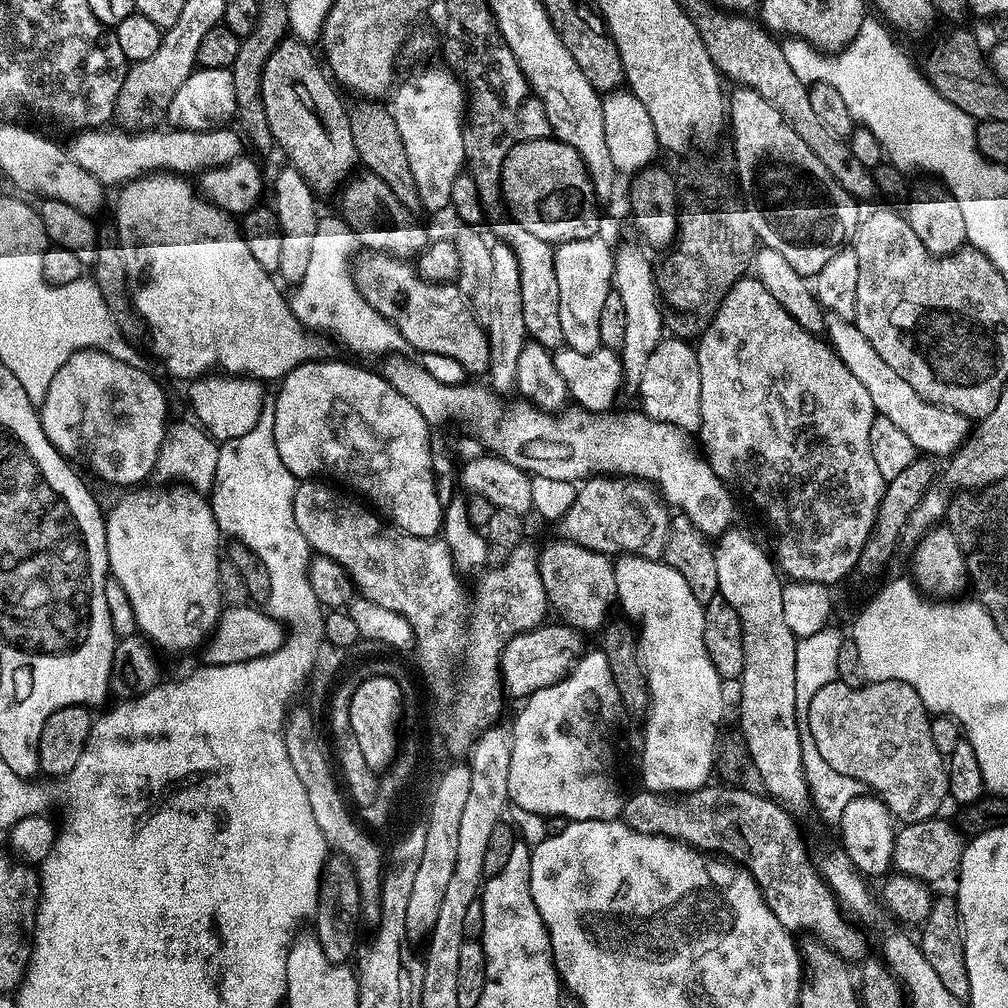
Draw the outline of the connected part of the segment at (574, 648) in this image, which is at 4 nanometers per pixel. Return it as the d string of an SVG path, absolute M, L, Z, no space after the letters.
M551 622L524 631L504 644L500 656L501 683L503 691L510 697L525 699L539 689L552 686L568 674L569 667L583 653L583 635L579 629L562 622Z

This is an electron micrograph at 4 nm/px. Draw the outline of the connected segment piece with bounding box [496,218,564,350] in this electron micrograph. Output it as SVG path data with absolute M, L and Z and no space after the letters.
M505 218L496 224L496 232L501 241L512 247L518 258L518 278L522 294L522 318L524 331L533 341L549 350L555 350L564 344L562 338L562 322L558 322L558 278L554 274L553 245L535 234L530 234L526 226L516 220Z

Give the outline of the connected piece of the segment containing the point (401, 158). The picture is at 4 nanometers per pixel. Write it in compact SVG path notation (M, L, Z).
M360 102L356 109L354 107L351 109L348 121L357 161L361 165L364 163L363 167L367 171L382 178L382 182L386 182L386 186L390 186L390 190L394 190L398 202L402 202L407 208L413 210L419 209L421 203L416 193L416 183L408 169L406 150L402 146L398 126L394 126L391 111L385 105L383 108L380 102Z

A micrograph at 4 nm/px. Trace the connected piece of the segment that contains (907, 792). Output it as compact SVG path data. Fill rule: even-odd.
M884 680L874 681L872 683L864 682L861 683L861 688L851 688L848 684L851 683L833 682L824 686L814 694L814 698L810 702L806 713L806 719L808 719L808 728L806 724L806 732L807 735L808 732L812 735L810 744L817 748L818 753L822 754L822 758L824 758L838 774L849 775L850 778L857 779L858 782L864 785L865 789L871 790L879 799L883 800L884 805L892 812L893 817L895 817L897 821L909 822L935 817L937 813L940 812L940 803L946 800L948 796L948 772L946 769L946 760L942 755L941 749L939 747L930 748L930 742L938 742L938 740L934 735L934 731L932 731L931 722L928 721L928 719L930 719L930 713L928 709L924 707L922 698L918 696L912 685L908 685L906 682L902 681Z

